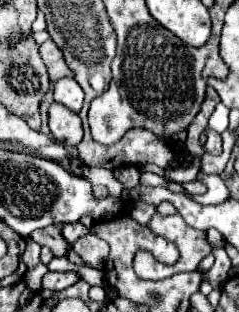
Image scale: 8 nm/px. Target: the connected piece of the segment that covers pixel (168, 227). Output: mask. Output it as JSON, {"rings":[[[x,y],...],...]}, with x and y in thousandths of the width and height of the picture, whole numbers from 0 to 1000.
{"rings":[[[649,679],[615,731],[657,756],[682,756],[690,769],[732,776],[732,788],[757,808],[757,827],[732,840],[732,853],[707,853],[690,865],[699,885],[724,885],[749,872],[816,872],[833,840],[883,808],[866,750],[824,731],[799,731],[749,686],[674,692],[665,679]]]}

